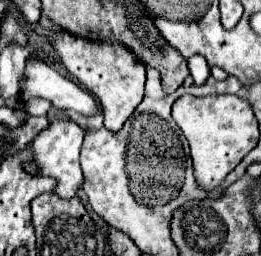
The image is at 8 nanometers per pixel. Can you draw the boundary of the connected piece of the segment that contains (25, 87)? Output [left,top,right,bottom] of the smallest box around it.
[21,60,99,118]

